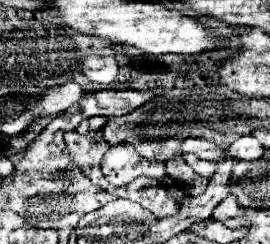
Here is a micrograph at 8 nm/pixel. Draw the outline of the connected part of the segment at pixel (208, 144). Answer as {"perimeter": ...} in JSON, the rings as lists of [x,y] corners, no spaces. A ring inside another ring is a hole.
{"perimeter":[[[189,137],[185,139],[185,143],[181,145],[183,153],[193,153],[199,159],[209,159],[209,161],[221,161],[223,159],[223,151],[209,139],[199,139],[199,137]]]}

